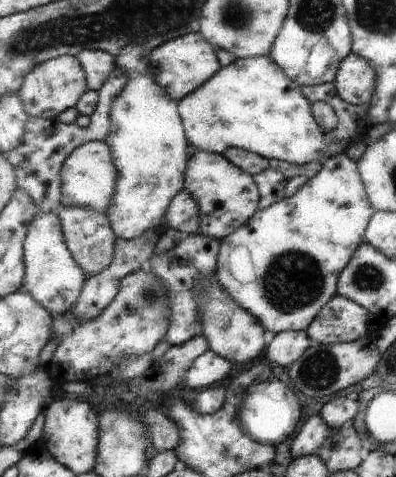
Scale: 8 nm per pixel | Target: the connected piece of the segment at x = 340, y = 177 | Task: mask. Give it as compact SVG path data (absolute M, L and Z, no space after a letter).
M347 153L337 155L331 161L327 161L323 171L319 171L319 175L309 179L293 197L287 197L287 199L271 205L269 209L259 209L259 215L255 215L255 219L251 219L251 223L247 223L247 227L239 227L239 231L235 231L235 235L231 235L231 239L221 241L221 253L219 253L219 263L217 263L219 283L239 301L239 305L249 309L265 325L267 331L273 331L275 335L281 335L281 333L287 333L287 331L309 331L309 325L317 321L317 317L323 313L327 303L339 293L341 271L345 271L349 267L351 259L357 255L359 247L365 243L367 229L369 229L369 223L371 223L375 213L377 211L375 211L375 207L371 203L371 197L367 193L367 187L363 183L363 175L359 171L359 165Z

